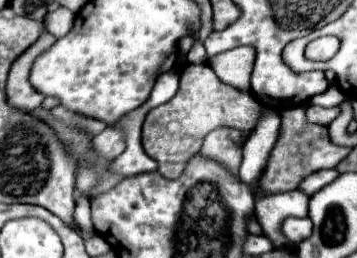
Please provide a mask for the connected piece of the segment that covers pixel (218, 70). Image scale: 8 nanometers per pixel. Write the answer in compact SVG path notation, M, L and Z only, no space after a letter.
M234 48L208 60L214 74L224 82L242 92L250 90L250 72L254 70L254 50Z

